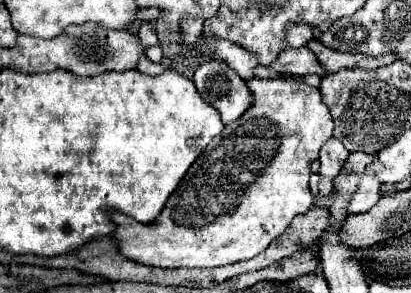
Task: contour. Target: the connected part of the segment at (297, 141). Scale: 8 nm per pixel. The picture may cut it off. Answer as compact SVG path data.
M298 77L252 79L248 81L248 89L256 97L254 105L240 119L226 125L224 131L200 153L200 159L192 163L188 175L180 181L180 187L170 195L158 221L144 225L122 213L112 215L118 225L114 237L120 241L120 249L128 259L162 269L220 267L246 261L262 253L286 231L296 215L306 213L314 205L314 197L308 189L310 163L318 159L318 153L332 137L334 127L320 91L308 87Z

